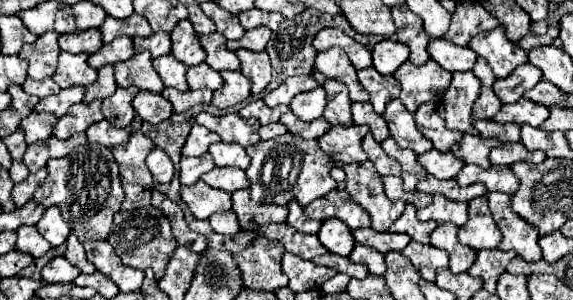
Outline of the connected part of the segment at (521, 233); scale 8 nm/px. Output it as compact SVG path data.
M488 193L488 201L492 217L502 231L502 241L498 249L514 249L526 261L542 259L536 229L510 209L510 197L506 193Z

